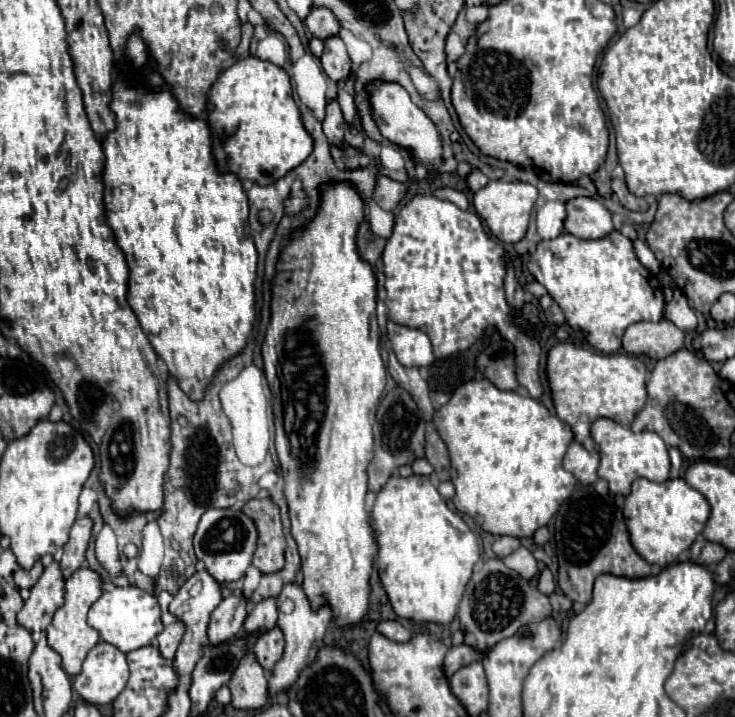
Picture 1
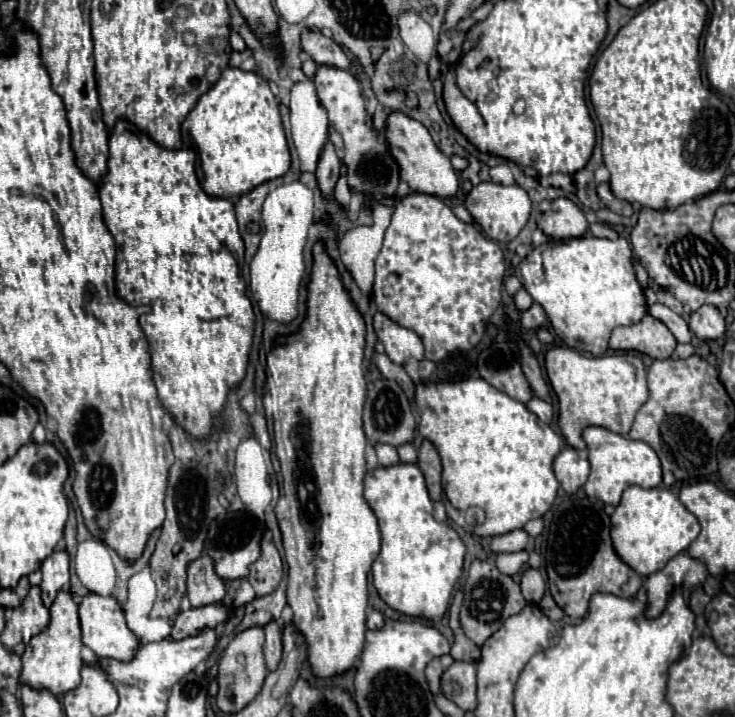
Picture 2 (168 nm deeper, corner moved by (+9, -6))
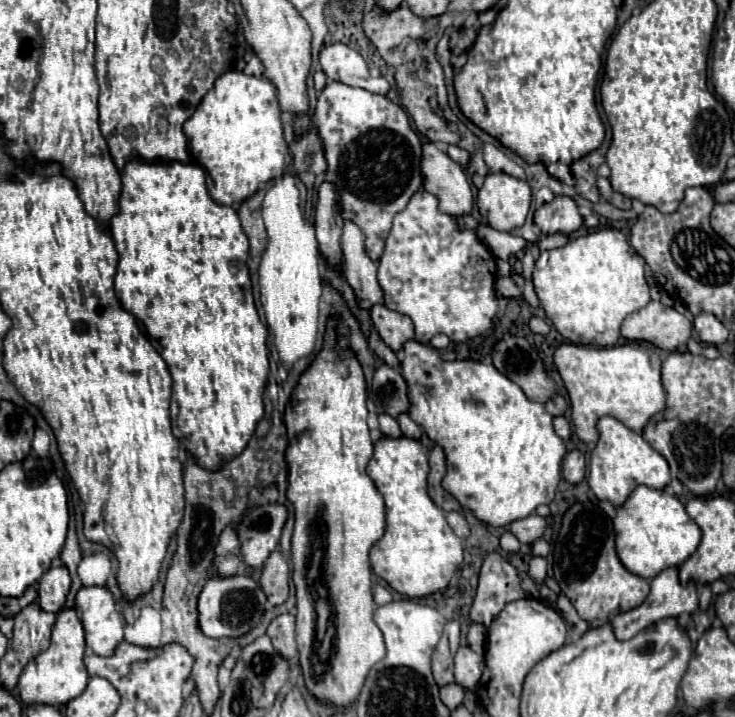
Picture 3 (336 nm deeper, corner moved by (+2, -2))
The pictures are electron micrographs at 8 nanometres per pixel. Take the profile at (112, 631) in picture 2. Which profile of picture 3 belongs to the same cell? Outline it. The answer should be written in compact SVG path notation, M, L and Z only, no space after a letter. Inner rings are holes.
M83 586L75 596L75 610L85 630L85 644L99 656L113 654L117 644L123 642L123 622L119 620L111 592L103 586L91 586L91 588Z

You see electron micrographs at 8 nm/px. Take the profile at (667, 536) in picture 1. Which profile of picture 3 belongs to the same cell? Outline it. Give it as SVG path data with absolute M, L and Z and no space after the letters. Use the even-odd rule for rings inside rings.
M637 486L625 504L617 508L613 530L615 548L623 566L627 566L631 574L639 574L647 580L671 566L681 566L697 550L701 540L699 526L689 518L679 498L667 490L653 490L647 486Z

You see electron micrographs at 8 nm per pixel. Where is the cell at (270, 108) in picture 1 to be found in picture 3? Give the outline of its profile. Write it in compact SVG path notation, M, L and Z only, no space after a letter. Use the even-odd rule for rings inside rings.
M229 70L215 80L215 86L205 94L203 102L197 106L195 114L183 124L183 132L187 134L191 154L195 162L207 170L211 182L207 182L209 194L217 204L231 206L235 202L243 202L257 190L259 184L275 180L283 174L285 168L285 152L287 142L283 138L281 110L277 104L277 88L267 78L247 76L237 70Z

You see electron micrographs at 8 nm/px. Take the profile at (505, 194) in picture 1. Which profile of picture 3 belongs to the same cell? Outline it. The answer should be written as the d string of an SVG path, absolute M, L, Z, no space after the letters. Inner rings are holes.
M489 172L477 194L481 216L491 228L511 232L523 226L531 204L531 188L525 180L517 180L503 172Z

